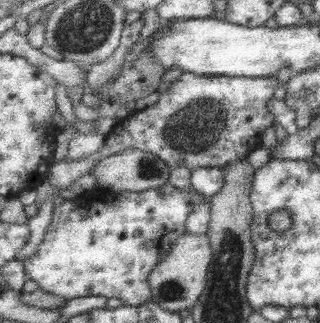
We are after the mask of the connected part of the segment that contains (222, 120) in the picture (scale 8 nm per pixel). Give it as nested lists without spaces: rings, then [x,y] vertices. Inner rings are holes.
[[[183,73],[169,90],[163,92],[158,102],[148,106],[123,120],[107,136],[105,145],[95,154],[78,161],[55,161],[50,169],[48,182],[59,189],[45,200],[38,213],[30,218],[28,225],[32,230],[30,243],[20,252],[17,259],[23,261],[33,256],[44,241],[52,223],[54,212],[53,200],[59,196],[67,196],[64,188],[73,184],[73,180],[90,174],[92,168],[102,158],[116,155],[128,149],[152,152],[162,158],[175,170],[186,166],[194,171],[202,166],[224,168],[227,164],[261,147],[263,131],[276,124],[274,116],[267,111],[269,102],[273,100],[281,80],[277,76],[267,78],[243,78],[216,75],[197,75]]]

